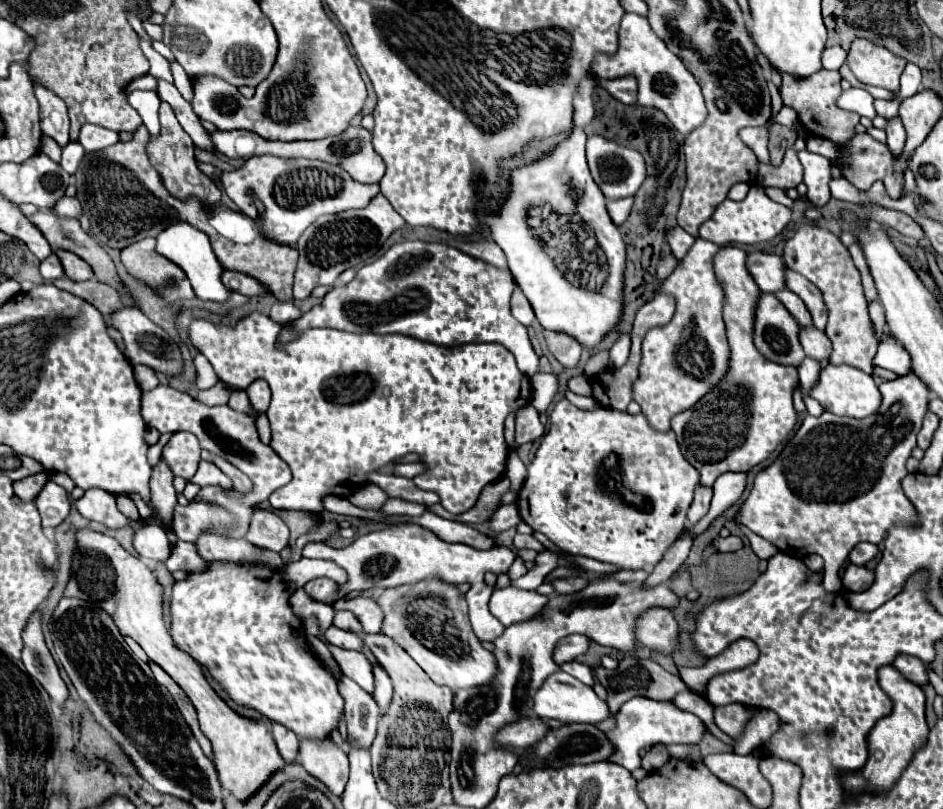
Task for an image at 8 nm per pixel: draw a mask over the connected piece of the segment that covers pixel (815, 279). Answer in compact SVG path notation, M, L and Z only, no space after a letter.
M816 223L803 224L793 238L785 242L783 248L783 262L803 274L809 282L813 282L819 292L823 294L823 302L829 312L827 322L827 336L833 342L833 354L831 364L849 364L855 366L867 374L873 372L871 360L877 352L877 338L871 330L871 318L867 312L867 302L863 296L861 276L855 268L849 250L841 244L839 236L829 232L827 228L821 228Z

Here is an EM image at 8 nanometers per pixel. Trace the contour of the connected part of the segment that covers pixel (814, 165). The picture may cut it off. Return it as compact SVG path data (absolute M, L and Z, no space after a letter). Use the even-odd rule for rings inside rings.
M801 150L799 154L799 160L803 164L803 170L805 170L805 184L807 184L807 198L819 208L823 206L829 198L831 198L831 192L829 192L829 180L831 180L831 162L819 154L813 154L809 150Z

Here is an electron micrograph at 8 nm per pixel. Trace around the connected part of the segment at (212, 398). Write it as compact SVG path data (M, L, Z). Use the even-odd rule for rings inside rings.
M219 382L217 386L213 386L209 390L201 390L197 400L203 402L205 406L221 406L221 404L227 404L231 392L233 390L229 386L223 386L223 382Z

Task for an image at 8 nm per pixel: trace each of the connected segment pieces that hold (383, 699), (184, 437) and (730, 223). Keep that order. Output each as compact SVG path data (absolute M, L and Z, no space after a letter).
M367 648L363 650L363 654L365 654L367 660L371 662L373 674L375 674L375 694L373 694L373 698L375 698L375 702L377 702L377 706L385 712L387 706L389 706L389 702L391 702L391 696L393 696L391 678L389 678L389 674L385 672L385 668L377 662L377 658L375 658Z
M177 432L165 444L163 458L167 460L175 476L183 476L185 480L189 480L195 474L197 464L201 460L199 440L189 432Z
M751 186L749 194L745 200L741 202L733 202L733 200L723 200L715 214L701 224L699 228L699 236L703 240L715 242L717 246L725 246L729 242L747 242L747 244L757 244L757 242L767 242L773 240L783 228L785 224L791 220L791 210L783 204L773 202L765 192L763 186Z

